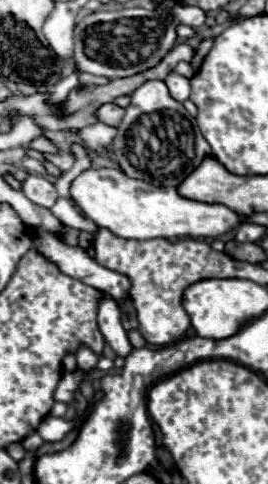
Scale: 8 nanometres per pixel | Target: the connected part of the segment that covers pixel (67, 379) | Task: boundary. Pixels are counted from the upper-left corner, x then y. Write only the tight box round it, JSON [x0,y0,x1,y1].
[54,368,84,403]

